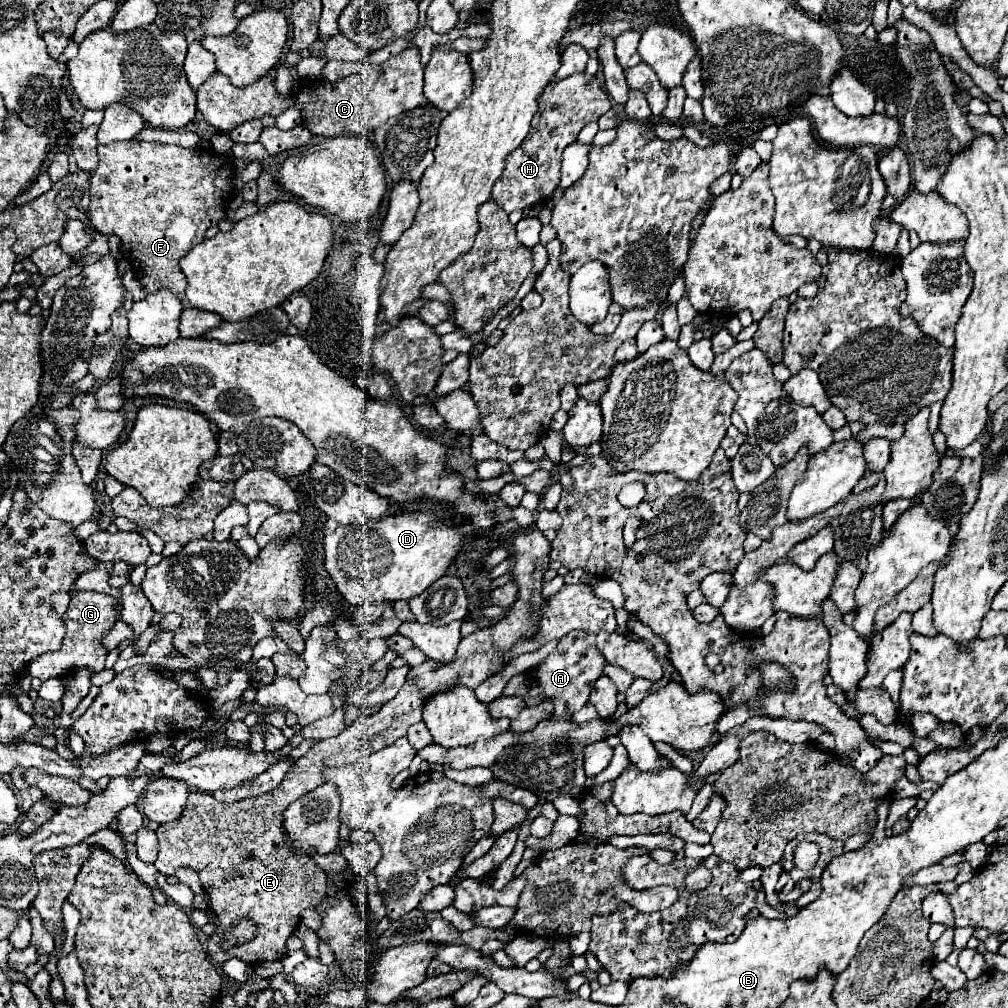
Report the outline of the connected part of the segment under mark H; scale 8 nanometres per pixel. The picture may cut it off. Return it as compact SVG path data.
M575 73L563 81L553 81L541 97L539 119L535 121L527 141L523 141L521 147L517 147L505 159L505 171L493 185L491 197L499 203L499 207L511 213L549 199L559 183L563 149L577 139L583 125L587 125L589 121L597 121L603 113L609 111L609 107L611 101L593 75Z

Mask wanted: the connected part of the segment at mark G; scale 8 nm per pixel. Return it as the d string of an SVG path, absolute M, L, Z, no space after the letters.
M85 591L85 593L73 595L69 609L63 615L65 627L67 627L63 647L55 653L45 653L45 655L37 657L33 663L29 663L29 667L27 667L29 673L41 681L47 681L51 677L61 677L63 673L73 671L73 667L89 667L91 671L101 671L105 667L107 651L99 645L99 639L117 621L115 603L117 603L115 597L103 595L97 591Z

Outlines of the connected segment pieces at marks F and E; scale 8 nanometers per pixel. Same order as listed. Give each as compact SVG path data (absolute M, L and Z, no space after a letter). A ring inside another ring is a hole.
M117 141L109 145L99 145L99 165L91 175L91 207L89 219L99 233L115 233L121 239L121 255L129 261L135 277L147 293L159 289L169 289L175 295L183 295L187 289L187 279L179 269L179 259L197 243L205 239L205 231L225 219L229 201L235 197L231 181L235 177L233 161L225 155L211 151L183 149L179 145L165 143L133 143Z
M537 527L519 531L509 547L509 557L513 561L513 583L517 583L519 595L513 607L507 611L505 619L461 639L457 647L457 657L451 665L441 665L437 661L427 659L423 665L411 667L405 685L393 697L393 701L385 703L371 717L349 725L345 731L341 731L341 735L317 741L297 761L293 771L285 775L281 785L275 787L271 793L265 793L255 799L243 799L237 803L221 803L213 799L211 793L191 793L181 817L173 823L163 823L157 829L157 871L165 877L173 877L181 867L191 867L199 873L199 881L209 897L209 909L221 929L209 939L207 945L207 953L211 955L211 961L215 965L221 965L232 957L241 957L241 961L245 961L247 965L285 957L285 941L297 929L301 911L317 907L323 901L327 889L327 875L321 867L317 867L317 863L309 855L291 853L289 839L285 839L285 835L281 833L283 809L301 795L323 785L325 779L321 773L325 767L341 767L355 763L357 759L361 759L361 753L369 755L377 749L391 745L399 737L405 737L407 727L421 721L421 709L429 695L435 695L437 691L449 691L457 685L475 689L487 677L501 671L501 653L507 651L519 637L531 635L533 627L537 625L537 609L543 605L541 571L545 571L549 565L549 551L549 541ZM241 919L249 919L255 925L255 939L243 943L241 947L225 951L221 947L223 935L231 931Z

